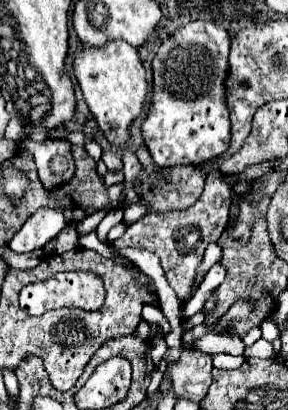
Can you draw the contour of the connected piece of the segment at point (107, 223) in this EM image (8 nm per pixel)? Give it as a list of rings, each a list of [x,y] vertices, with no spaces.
[[[111,209],[107,212],[96,229],[97,236],[101,242],[107,245],[111,245],[111,243],[107,242],[107,234],[113,226],[122,221],[123,215],[124,211],[121,209]]]

